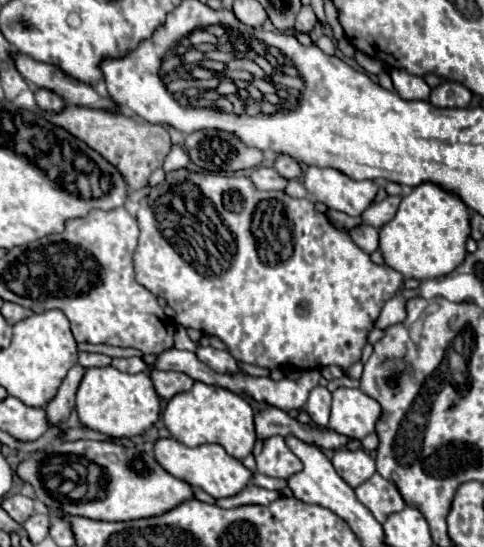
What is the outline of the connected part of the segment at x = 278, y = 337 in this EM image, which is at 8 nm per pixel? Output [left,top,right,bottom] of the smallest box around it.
[134,168,404,370]

